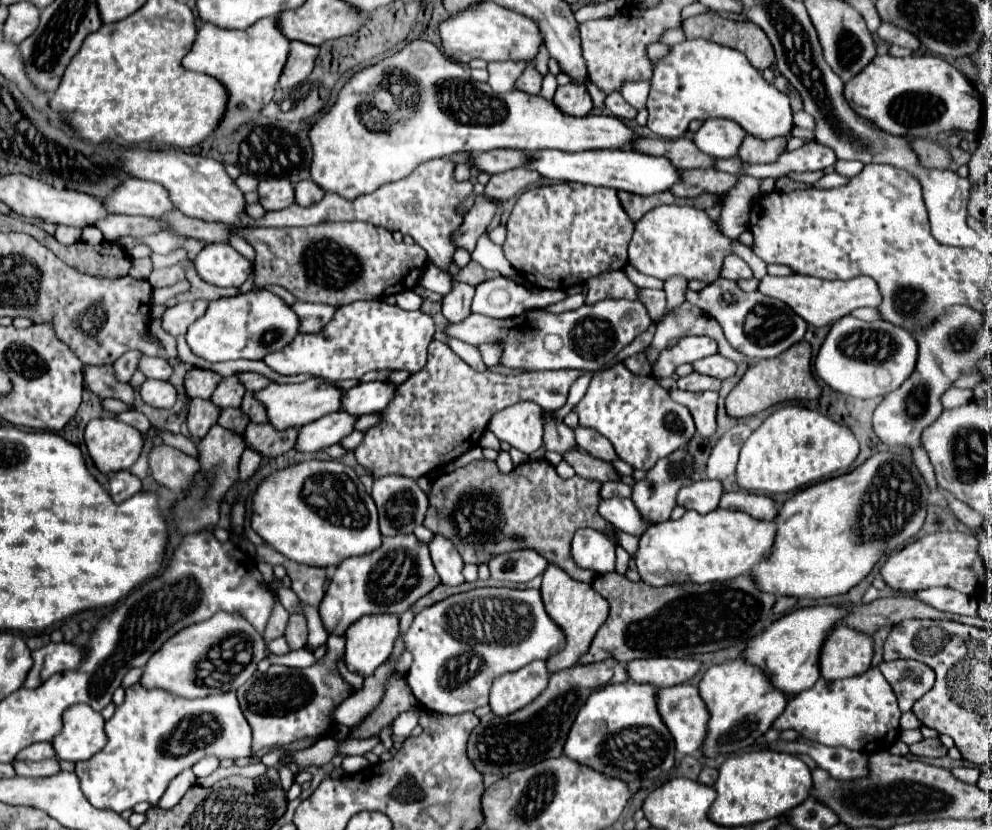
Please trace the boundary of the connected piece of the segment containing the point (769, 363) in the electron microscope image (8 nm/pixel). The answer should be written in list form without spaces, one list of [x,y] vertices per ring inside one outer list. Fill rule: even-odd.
[[[802,340],[794,346],[790,346],[790,350],[782,352],[776,358],[758,360],[754,364],[750,364],[746,374],[740,378],[740,382],[732,388],[732,392],[726,398],[728,414],[734,418],[744,418],[744,416],[758,414],[758,412],[762,412],[762,410],[766,410],[778,402],[818,398],[822,390],[812,376],[810,362],[812,362],[812,346],[806,340]]]

